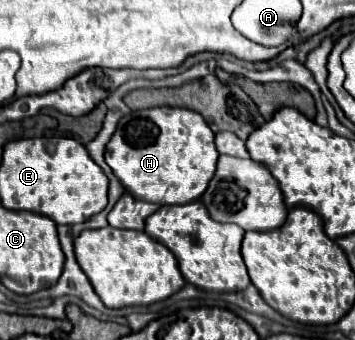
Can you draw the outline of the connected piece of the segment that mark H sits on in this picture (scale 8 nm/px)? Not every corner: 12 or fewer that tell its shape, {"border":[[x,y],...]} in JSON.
{"border":[[139,109],[105,161],[135,199],[185,205],[219,153],[197,111]]}

